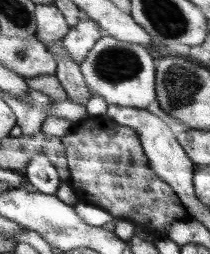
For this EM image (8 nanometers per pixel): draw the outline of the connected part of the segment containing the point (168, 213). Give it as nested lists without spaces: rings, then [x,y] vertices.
[[[86,116],[66,136],[61,138],[65,147],[66,161],[70,172],[68,185],[81,202],[107,210],[114,217],[123,217],[135,226],[139,225],[155,236],[168,235],[172,223],[189,218],[189,212],[174,192],[174,188],[162,180],[146,157],[140,135],[132,127],[118,124],[104,116]]]

